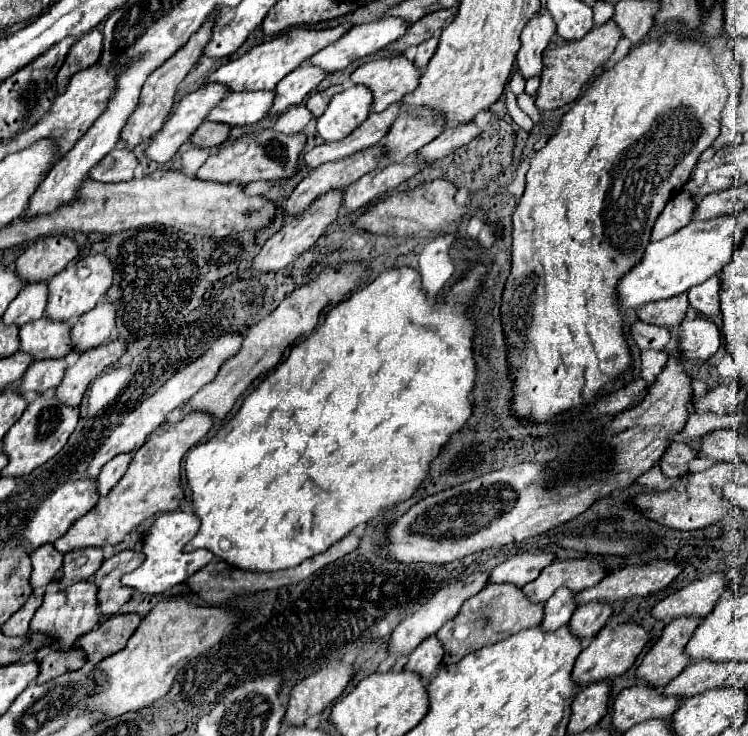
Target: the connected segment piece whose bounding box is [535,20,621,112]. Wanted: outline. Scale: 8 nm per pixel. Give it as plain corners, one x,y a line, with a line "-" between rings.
609,20
603,26
593,28
583,40
577,42
557,40
555,44
549,44
543,54
545,70
541,72
541,86
535,98
535,106
539,108
539,112
557,110
563,108
565,104
571,104
581,94
581,88
591,80
591,76
599,72
603,64
611,58
619,40
621,40
621,32
617,30
615,22

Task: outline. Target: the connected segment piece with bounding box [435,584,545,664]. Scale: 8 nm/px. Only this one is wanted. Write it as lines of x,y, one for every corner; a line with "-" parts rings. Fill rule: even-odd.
487,584
477,596
469,598
461,610
457,612
457,616
453,620
449,620
435,636
443,642
445,648
445,656
443,662
445,664
453,664
459,662
465,654
477,652
481,650
481,646
489,646
493,642
501,642
525,628
531,626
539,626
541,618
543,618
543,602
535,604
529,602
521,588
513,586
513,584
-
457,628
467,628
465,636
457,634

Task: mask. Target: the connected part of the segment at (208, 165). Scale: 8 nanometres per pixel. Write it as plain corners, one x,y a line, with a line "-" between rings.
261,130
255,136
241,136
229,144
223,144
209,160
197,170
197,178
213,180
213,182
237,182
249,184
255,180
281,180
291,178
299,170
299,158
305,148
307,136
299,134
283,134
275,130

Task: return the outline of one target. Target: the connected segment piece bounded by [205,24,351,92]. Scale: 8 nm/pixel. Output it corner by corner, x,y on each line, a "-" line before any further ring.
341,24
335,28
327,28
327,30
311,30
311,28
289,28
285,32
281,32
279,36
275,36
269,42
263,42
255,48
251,48
247,54
229,60
227,64
219,66
207,80
209,82
219,82
223,86
227,86
229,92
251,92
251,90
273,90
277,86
277,82
289,74
291,70
295,70
299,64
307,62
315,52
319,52
321,48
333,44
337,38
341,38
347,30
351,28
351,24

